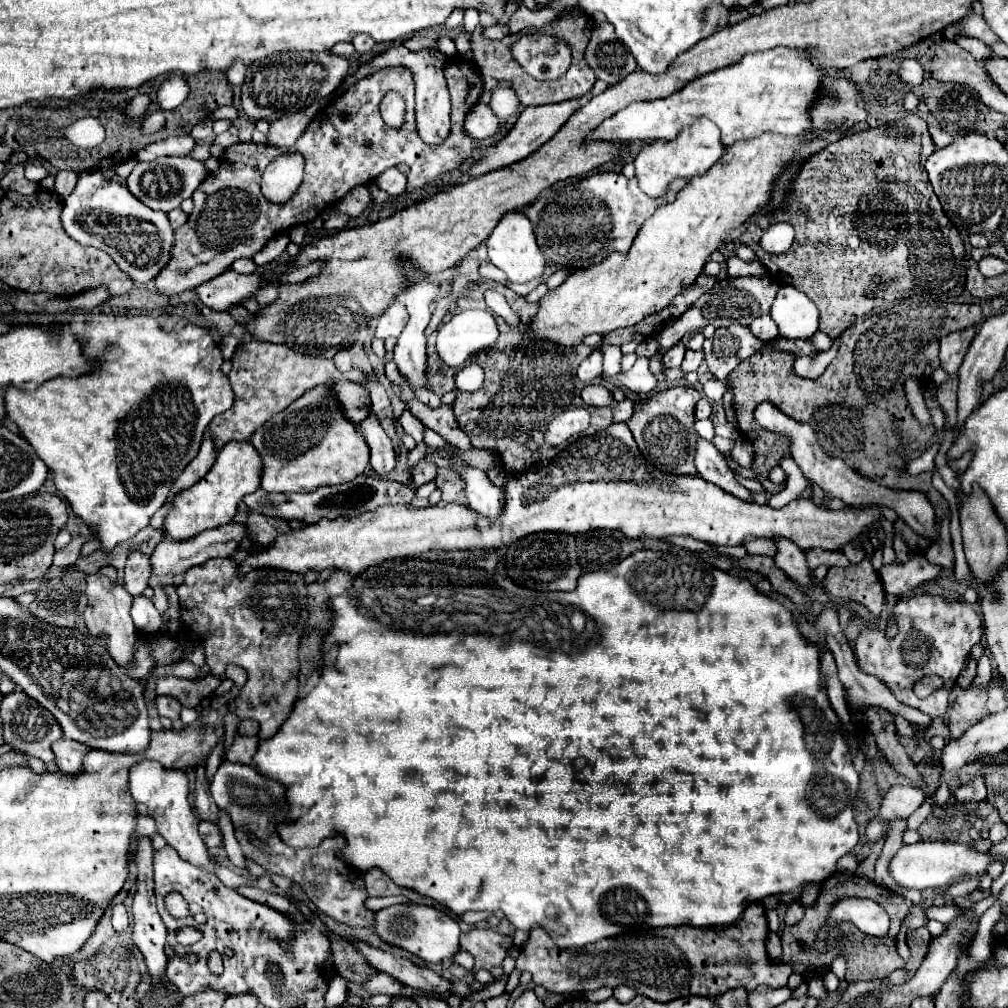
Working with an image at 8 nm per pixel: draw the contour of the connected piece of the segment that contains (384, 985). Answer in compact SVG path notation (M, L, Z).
M375 973L375 975L367 977L363 989L365 989L367 995L377 995L377 993L391 995L391 997L403 995L403 983L395 981L393 977L389 977L389 975L385 975L385 973Z

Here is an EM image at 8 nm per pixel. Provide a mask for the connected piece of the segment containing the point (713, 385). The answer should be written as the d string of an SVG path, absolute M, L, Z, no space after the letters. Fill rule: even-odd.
M709 379L707 383L703 383L703 393L705 393L705 397L711 401L711 403L717 403L717 401L721 401L721 397L723 397L723 393L725 393L725 385L721 385L721 383L717 383L717 379Z

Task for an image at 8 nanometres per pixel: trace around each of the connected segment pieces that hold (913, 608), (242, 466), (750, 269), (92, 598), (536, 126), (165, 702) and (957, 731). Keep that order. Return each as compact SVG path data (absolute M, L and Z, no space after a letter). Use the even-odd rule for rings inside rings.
M915 595L903 597L895 605L899 633L893 639L881 637L881 629L863 629L855 643L855 659L861 671L875 675L883 681L891 693L905 705L917 707L927 713L931 719L945 717L949 707L951 689L957 683L959 671L965 659L971 653L971 647L983 639L983 617L979 611L965 607L965 603L949 603L943 597L933 595ZM939 675L943 687L931 693L925 699L919 699L913 693L913 685L923 677Z
M231 441L227 443L211 467L211 471L199 479L193 487L187 487L183 493L177 493L171 499L171 509L163 521L163 533L173 541L187 541L205 529L215 529L233 521L237 505L243 501L243 495L249 495L259 489L261 481L261 457L249 441Z
M729 257L727 259L727 277L745 277L745 275L757 275L757 277L765 277L765 267L761 265L761 261L753 261L753 263L745 263L739 257Z
M99 575L87 577L87 597L89 597L89 607L85 609L85 623L87 623L89 633L93 637L107 635L109 653L115 659L115 663L123 667L125 663L129 663L129 659L133 655L133 645L137 639L137 629L129 615L133 597L125 591L125 587L121 583L111 583L109 577L99 577Z
M579 99L555 104L525 107L525 109L521 111L517 123L511 127L511 131L509 131L501 141L497 141L495 145L483 147L483 157L477 159L475 163L471 163L471 167L469 167L469 171L467 171L467 177L479 177L479 175L489 173L489 171L493 171L493 169L501 169L501 167L507 167L507 165L511 165L511 163L517 163L517 161L525 159L527 155L531 155L533 151L537 151L545 141L549 141L549 139L559 131L559 127L575 113L575 109L579 109Z
M167 695L167 697L159 697L159 699L157 699L157 709L159 709L159 711L163 711L163 713L159 713L161 717L179 719L181 703L177 703L177 699L173 699L171 695Z
M969 687L957 691L955 703L949 707L949 719L947 719L953 739L959 739L969 727L973 727L975 723L979 723L989 715L985 703L987 703L985 689Z

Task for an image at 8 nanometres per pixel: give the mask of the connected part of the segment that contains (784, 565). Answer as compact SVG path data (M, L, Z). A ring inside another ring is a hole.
M775 539L775 541L777 541L777 555L775 555L777 567L781 567L799 585L811 587L813 579L811 579L811 569L807 567L807 561L805 561L805 551L801 551L789 539L785 539L785 541Z

